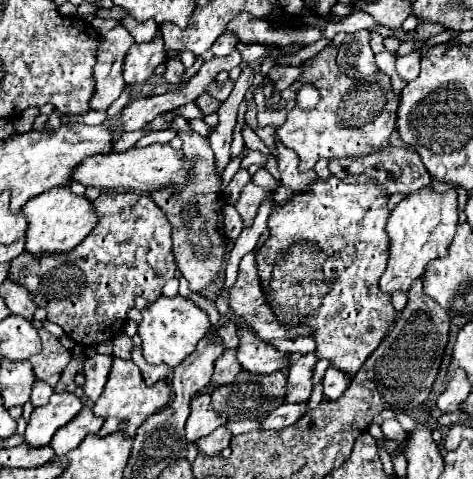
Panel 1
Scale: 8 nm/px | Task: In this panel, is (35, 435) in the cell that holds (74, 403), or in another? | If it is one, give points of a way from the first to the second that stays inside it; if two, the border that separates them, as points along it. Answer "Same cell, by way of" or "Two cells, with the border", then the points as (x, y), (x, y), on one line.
Same cell, by way of (70, 410)

